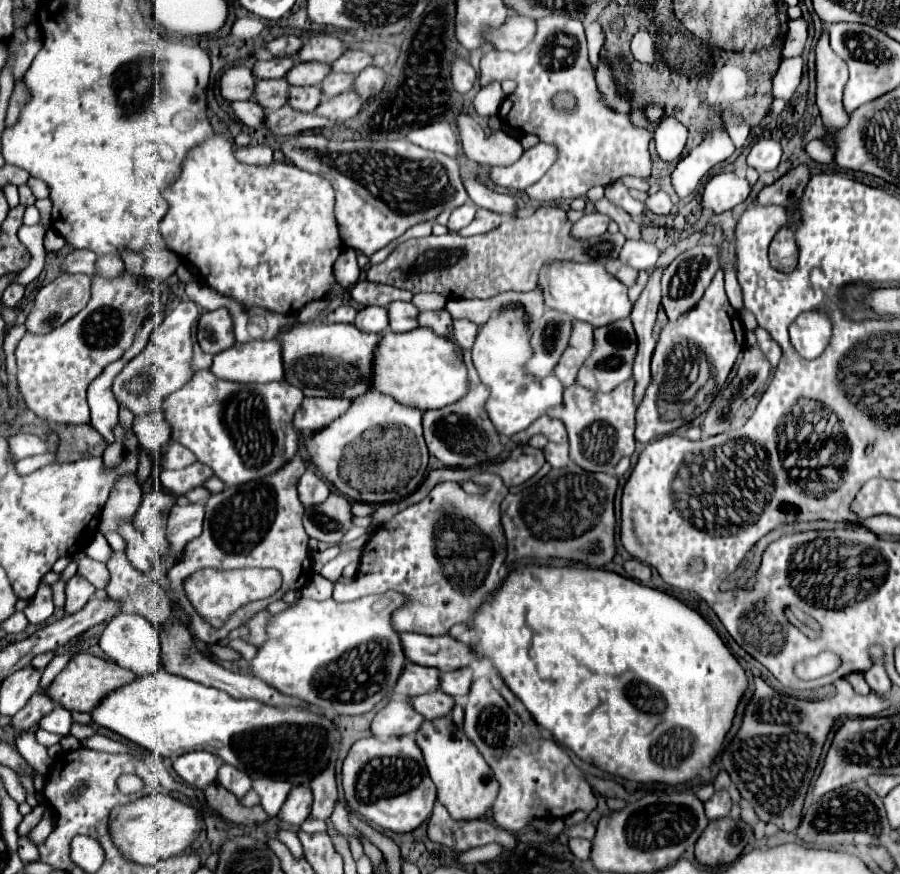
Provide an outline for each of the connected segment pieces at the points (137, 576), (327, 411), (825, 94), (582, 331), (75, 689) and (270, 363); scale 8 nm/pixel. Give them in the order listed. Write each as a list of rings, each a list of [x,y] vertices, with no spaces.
[[[113,554],[113,558],[109,560],[107,564],[109,572],[111,572],[111,582],[107,586],[107,594],[109,598],[117,600],[121,604],[121,612],[129,612],[129,614],[137,614],[137,616],[143,616],[147,618],[155,628],[163,628],[165,624],[171,622],[171,616],[173,616],[173,608],[171,608],[171,600],[167,596],[167,592],[155,582],[155,580],[149,580],[147,574],[141,574],[137,572],[125,554]]]
[[[303,398],[303,404],[299,412],[293,416],[293,428],[297,432],[317,432],[319,428],[325,428],[329,422],[333,422],[337,416],[341,416],[349,408],[351,400],[341,398]]]
[[[823,26],[823,32],[815,44],[815,80],[817,80],[817,106],[821,110],[823,122],[827,124],[827,130],[831,132],[831,130],[845,126],[849,120],[849,114],[843,112],[841,98],[843,98],[843,86],[847,84],[847,64],[831,50],[825,26]]]
[[[573,320],[573,332],[569,338],[569,346],[563,352],[557,368],[553,370],[553,374],[561,380],[565,388],[575,382],[577,370],[585,364],[591,350],[593,350],[593,326]]]
[[[79,652],[75,654],[69,664],[65,666],[65,670],[61,674],[55,676],[55,680],[49,684],[47,688],[47,696],[57,704],[63,706],[67,710],[79,710],[79,712],[91,712],[101,698],[105,698],[109,692],[117,690],[119,686],[131,682],[135,678],[133,672],[121,668],[119,664],[111,662],[111,660],[103,660],[97,656],[91,656],[87,652]]]
[[[255,340],[249,344],[233,344],[225,352],[213,356],[209,368],[221,380],[241,384],[283,380],[283,362],[279,340]]]

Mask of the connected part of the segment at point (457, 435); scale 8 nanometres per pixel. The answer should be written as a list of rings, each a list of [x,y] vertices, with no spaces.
[[[469,372],[469,392],[461,400],[457,400],[457,404],[423,412],[423,432],[425,432],[425,442],[429,446],[429,452],[445,466],[469,468],[487,460],[497,460],[501,456],[503,450],[501,438],[497,436],[493,424],[489,422],[483,410],[487,396],[489,396],[489,388],[483,386]]]

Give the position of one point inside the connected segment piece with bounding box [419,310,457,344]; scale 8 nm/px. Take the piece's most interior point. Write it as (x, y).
(440, 320)

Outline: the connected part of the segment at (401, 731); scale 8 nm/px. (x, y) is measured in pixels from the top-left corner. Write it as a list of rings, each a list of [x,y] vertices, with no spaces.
[[[393,698],[375,716],[371,724],[371,732],[381,740],[389,736],[409,736],[415,734],[423,722],[425,718],[415,712],[415,708],[409,704],[409,698]]]

